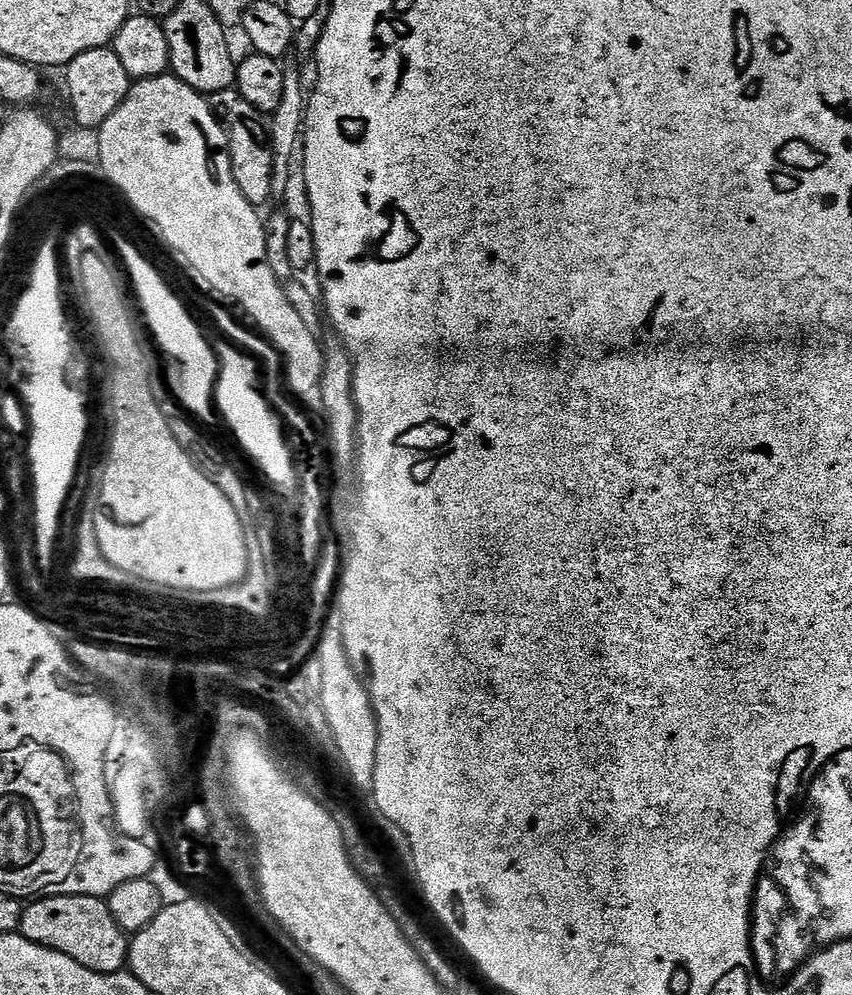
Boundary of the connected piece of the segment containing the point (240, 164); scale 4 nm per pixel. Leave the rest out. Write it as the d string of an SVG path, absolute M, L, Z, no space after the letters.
M216 94L210 100L212 111L228 136L228 153L230 166L234 174L234 182L238 190L242 190L242 198L250 202L252 207L260 210L272 195L272 158L273 150L270 143L270 132L267 127L260 125L262 114L250 102L240 99L236 94Z

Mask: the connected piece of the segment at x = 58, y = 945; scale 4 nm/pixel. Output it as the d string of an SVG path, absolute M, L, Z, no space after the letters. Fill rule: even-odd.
M46 896L37 898L24 908L24 916L20 920L18 931L30 942L66 954L66 958L74 958L74 962L78 962L95 972L102 974L123 972L128 964L129 933L120 929L114 914L110 914L107 899L98 896Z

